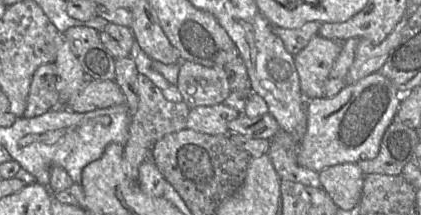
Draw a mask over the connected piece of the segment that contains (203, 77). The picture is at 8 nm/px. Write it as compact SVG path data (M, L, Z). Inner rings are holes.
M181 61L177 88L190 108L223 104L232 92L223 67Z

